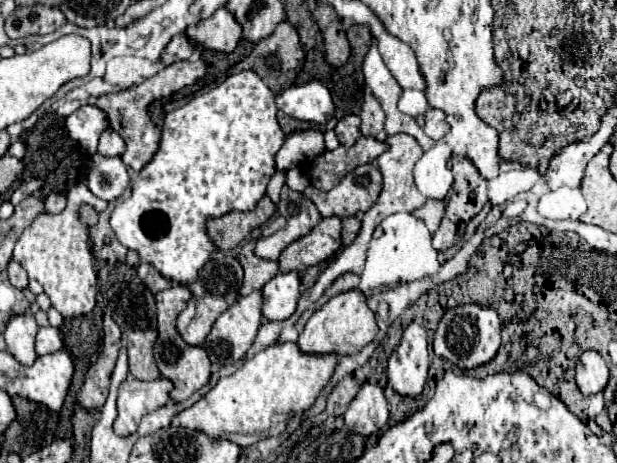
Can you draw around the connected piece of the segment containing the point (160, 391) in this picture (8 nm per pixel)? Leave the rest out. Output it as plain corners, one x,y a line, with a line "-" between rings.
129,376
119,386
119,396
117,396
119,414
113,424
115,434
119,434
119,436
133,434
137,430
139,420
147,412
153,412
153,410
165,406
171,388
173,388
173,384
167,378
143,382
143,380

